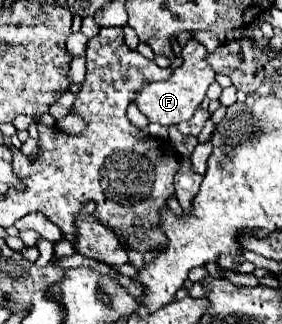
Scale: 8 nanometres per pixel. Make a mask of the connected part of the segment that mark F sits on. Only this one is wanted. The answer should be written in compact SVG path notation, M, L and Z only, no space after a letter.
M187 40L187 44L181 50L181 58L183 58L183 64L173 72L169 80L147 84L147 88L141 88L139 96L135 96L133 102L137 104L141 114L147 116L149 122L157 122L161 126L187 122L203 102L207 88L215 82L215 72L205 60L207 50L203 44L199 44L197 40Z

